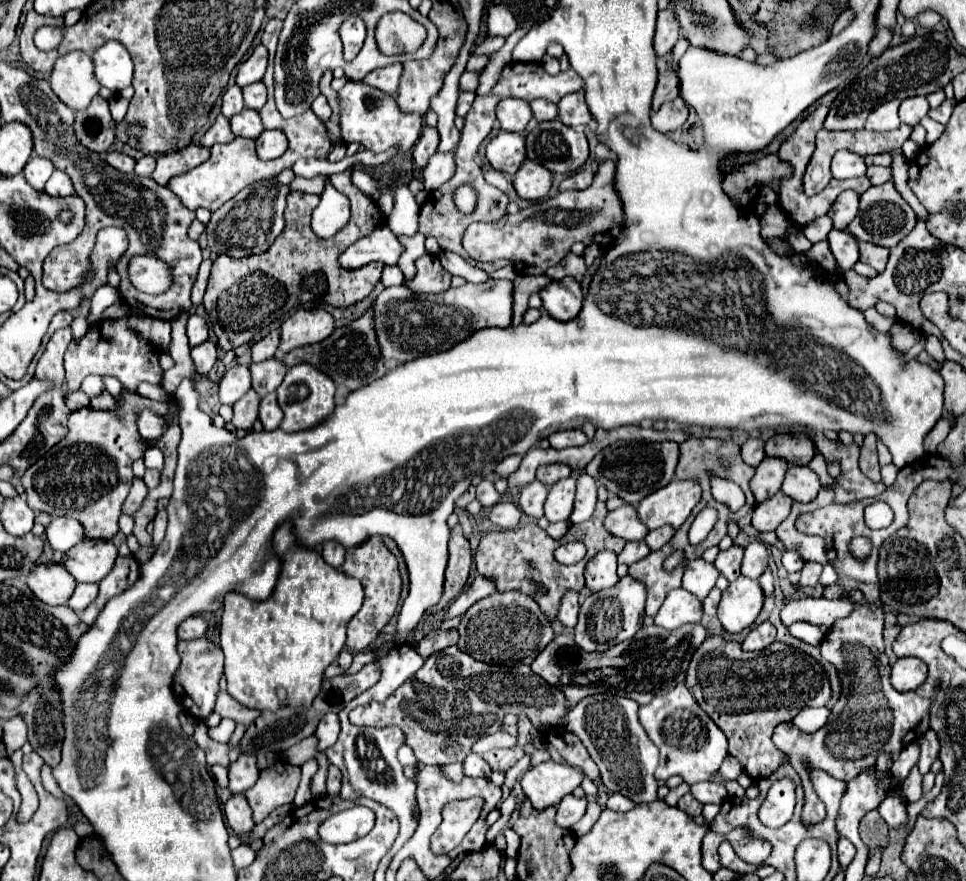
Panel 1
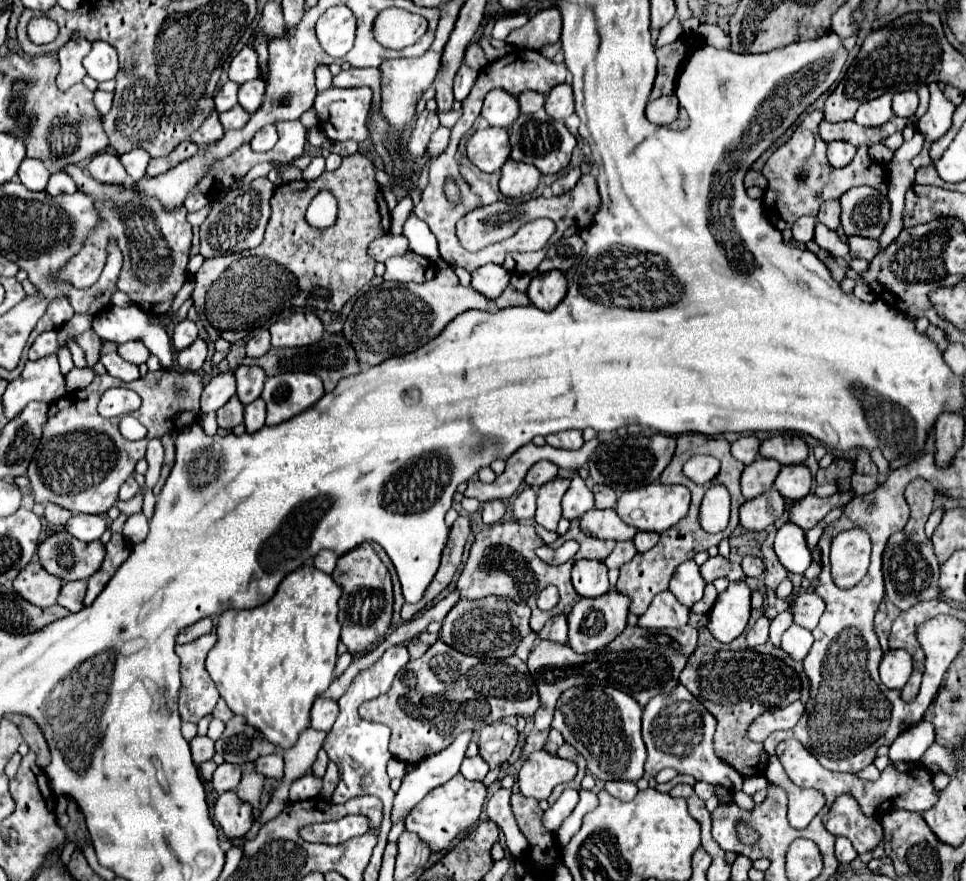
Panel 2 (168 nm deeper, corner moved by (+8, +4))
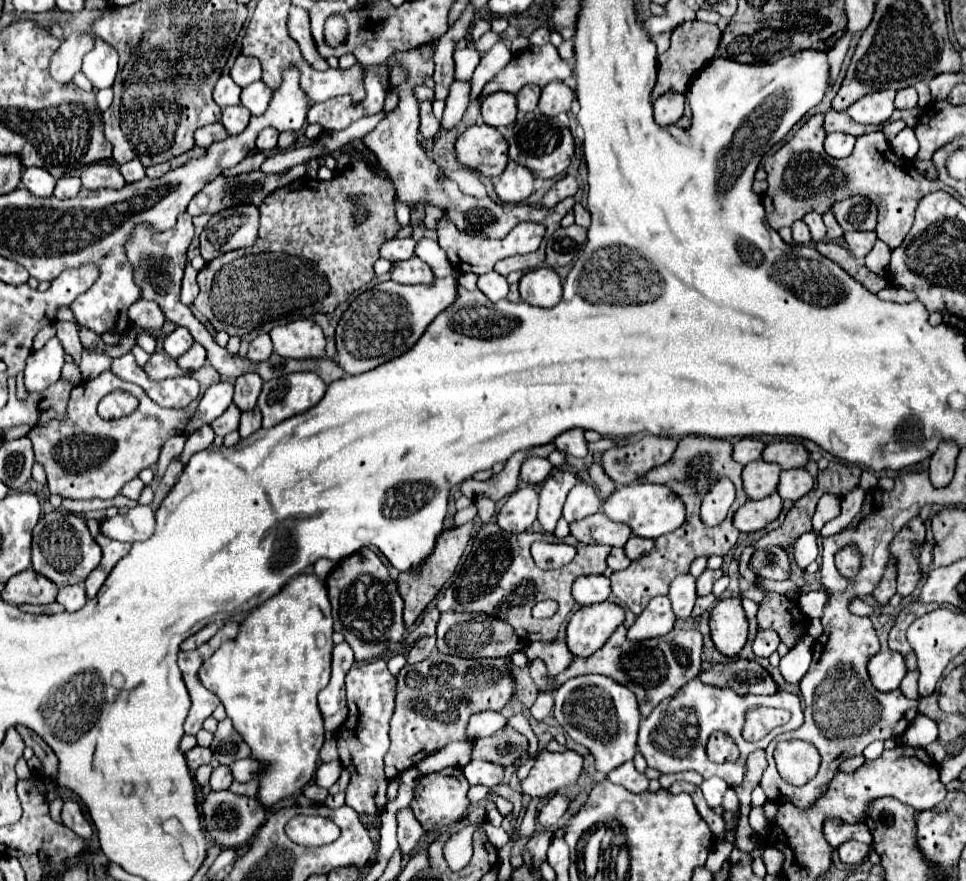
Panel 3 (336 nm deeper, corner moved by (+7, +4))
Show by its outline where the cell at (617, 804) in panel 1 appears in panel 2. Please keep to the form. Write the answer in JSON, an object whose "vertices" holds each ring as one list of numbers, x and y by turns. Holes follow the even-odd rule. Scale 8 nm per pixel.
{"vertices":[[608,781,606,791,620,801,632,801,638,793,638,787,634,783,628,783,628,781]]}

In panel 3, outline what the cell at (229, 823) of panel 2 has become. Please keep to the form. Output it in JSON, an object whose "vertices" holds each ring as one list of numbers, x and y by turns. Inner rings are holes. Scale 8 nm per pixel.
{"vertices":[[229,789,207,793,201,803,201,815,203,815,203,827,207,837,227,849,245,845,257,833,257,829,265,823,265,809,257,803,257,799,235,795]]}

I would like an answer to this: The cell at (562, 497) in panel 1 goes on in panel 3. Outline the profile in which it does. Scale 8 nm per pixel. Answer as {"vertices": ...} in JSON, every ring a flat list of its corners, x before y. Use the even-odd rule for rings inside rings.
{"vertices":[[555,469,539,489,539,523,545,531,553,533,557,521,561,519,561,507,567,493,575,487,577,475,569,469]]}

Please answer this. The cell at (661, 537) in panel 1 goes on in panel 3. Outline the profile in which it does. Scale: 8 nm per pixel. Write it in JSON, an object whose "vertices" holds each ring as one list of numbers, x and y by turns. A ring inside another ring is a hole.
{"vertices":[[631,535,623,549,625,549,627,557,629,557,631,561,635,561,635,559,639,559,641,555,649,553,649,551,653,549,653,543,655,543,653,539,643,539,643,537,635,537,635,535]]}

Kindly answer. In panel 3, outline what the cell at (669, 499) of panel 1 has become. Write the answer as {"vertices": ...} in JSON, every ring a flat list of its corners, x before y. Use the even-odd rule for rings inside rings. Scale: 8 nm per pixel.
{"vertices":[[633,483,627,487,615,489,605,501,603,501,603,513,611,521,619,521,629,525,631,533,637,537,647,537,647,539,657,539,665,533,671,533,679,529,685,521,685,505,679,497,675,497,673,491,669,491,665,485,643,485,643,483]]}

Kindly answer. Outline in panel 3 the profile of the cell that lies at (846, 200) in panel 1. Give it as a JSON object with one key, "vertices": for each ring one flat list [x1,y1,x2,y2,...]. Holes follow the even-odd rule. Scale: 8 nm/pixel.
{"vertices":[[827,211,825,215,823,215,823,221,825,221,825,227,827,227,827,237,829,239,839,239,841,235,843,235,843,229,839,227,839,223,835,221,835,217,833,217,833,213,831,211]]}

